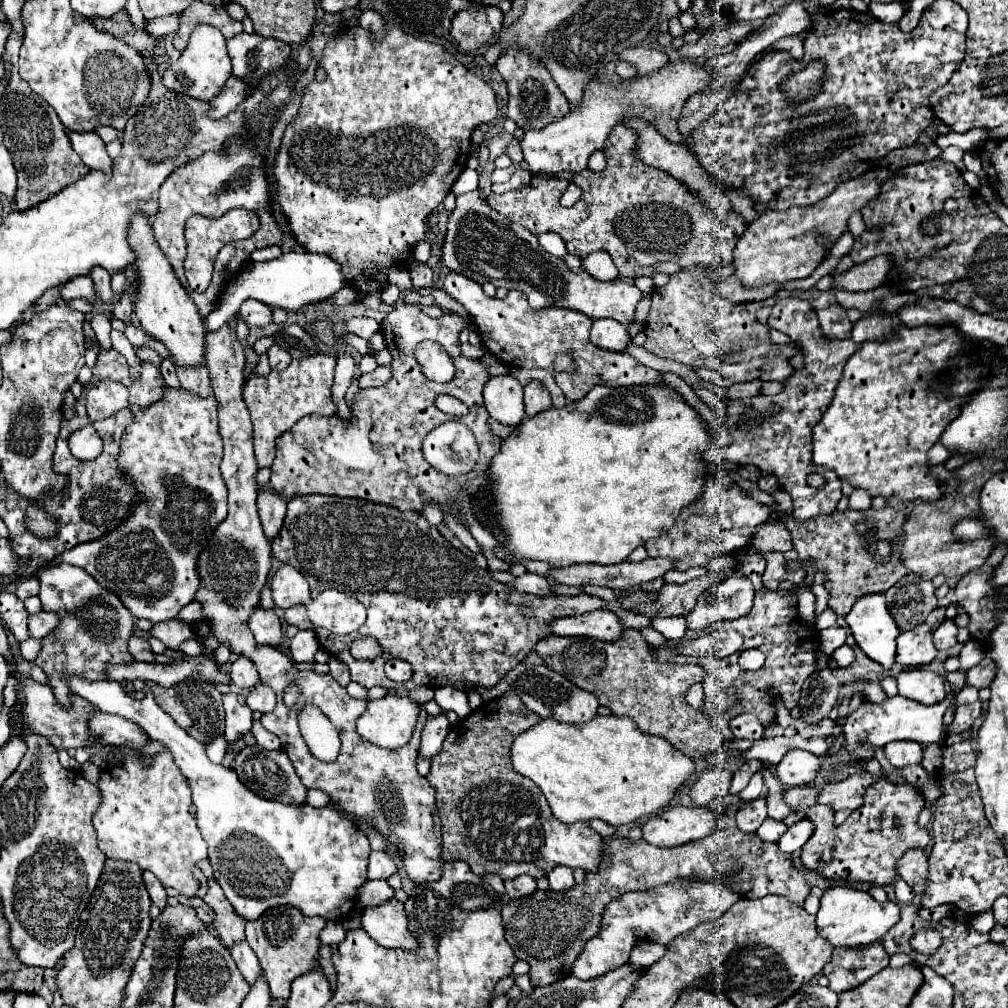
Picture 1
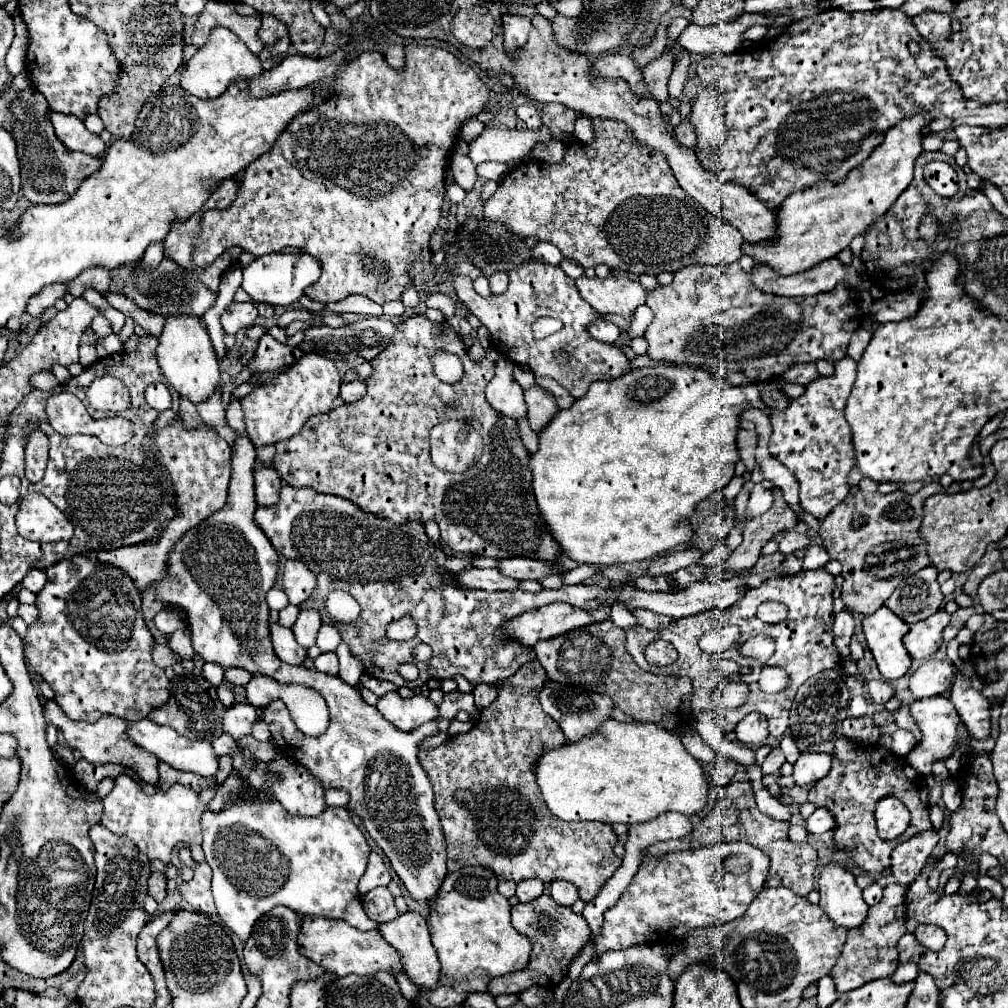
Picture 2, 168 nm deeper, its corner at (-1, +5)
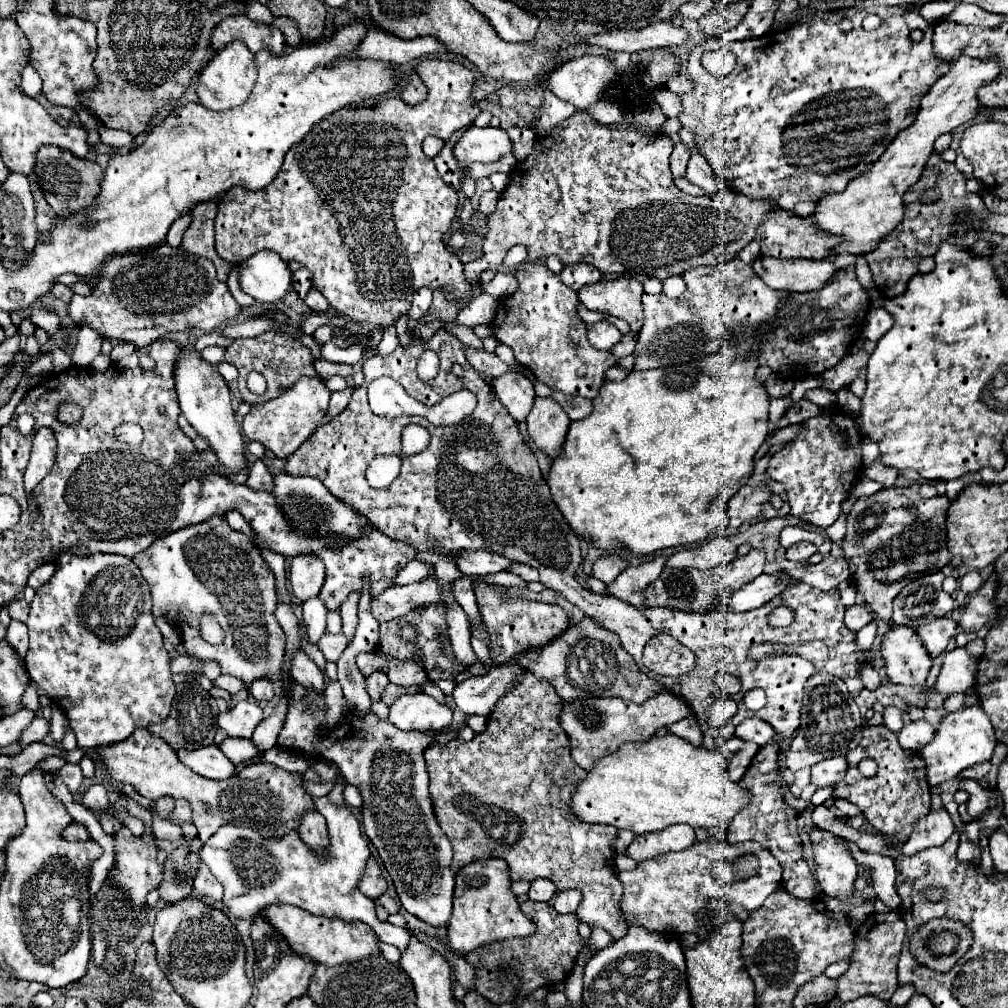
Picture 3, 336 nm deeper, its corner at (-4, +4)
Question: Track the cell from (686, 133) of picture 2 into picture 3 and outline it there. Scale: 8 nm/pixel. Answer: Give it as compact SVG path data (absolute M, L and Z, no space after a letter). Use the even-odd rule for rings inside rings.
M676 142L676 144L674 144L674 152L672 152L672 160L670 160L670 168L672 168L674 178L676 178L676 176L684 176L688 158L690 158L688 146L686 146L684 142Z

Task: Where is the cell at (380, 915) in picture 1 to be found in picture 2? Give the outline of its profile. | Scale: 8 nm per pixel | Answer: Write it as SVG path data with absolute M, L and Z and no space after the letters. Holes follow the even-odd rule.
M403 913L397 919L379 925L379 931L385 937L385 941L399 951L403 973L409 977L409 981L419 989L425 989L425 991L433 989L437 985L437 981L439 981L441 965L439 965L437 951L435 951L435 947L431 943L431 937L429 937L427 921L419 913Z

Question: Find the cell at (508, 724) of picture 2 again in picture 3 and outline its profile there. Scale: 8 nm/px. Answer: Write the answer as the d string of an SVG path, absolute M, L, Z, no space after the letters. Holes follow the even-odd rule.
M526 670L502 698L494 704L486 730L474 740L466 742L452 738L448 744L432 744L424 750L426 770L430 776L430 794L434 816L448 836L454 848L452 872L458 872L470 862L484 858L502 858L508 864L512 880L536 880L548 878L558 890L576 888L582 892L582 902L576 910L578 920L606 928L614 940L626 934L626 924L620 918L622 882L614 866L618 828L604 824L586 824L576 816L570 816L568 800L574 792L574 784L584 776L582 768L570 756L568 736L558 724L558 708L562 698L554 692L552 684Z

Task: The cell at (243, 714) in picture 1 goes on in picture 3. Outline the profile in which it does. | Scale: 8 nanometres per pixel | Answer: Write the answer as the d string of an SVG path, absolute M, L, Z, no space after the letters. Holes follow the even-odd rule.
M242 700L232 710L218 716L220 728L224 728L232 738L252 738L252 732L260 720L262 708L250 700Z

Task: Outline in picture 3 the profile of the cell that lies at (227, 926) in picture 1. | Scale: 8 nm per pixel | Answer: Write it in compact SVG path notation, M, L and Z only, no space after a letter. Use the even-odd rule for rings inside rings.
M200 864L200 872L196 874L194 886L192 886L192 896L210 906L222 900L222 886L212 876L212 872L206 868L206 864Z

